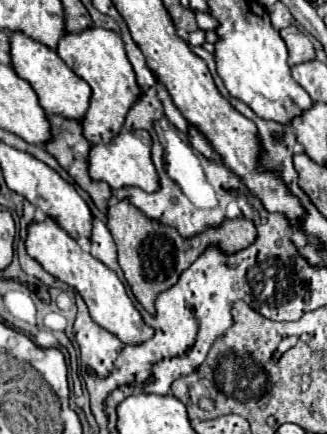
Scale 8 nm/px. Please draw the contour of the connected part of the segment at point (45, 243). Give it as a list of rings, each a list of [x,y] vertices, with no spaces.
[[[45,218],[43,222],[31,222],[27,226],[25,248],[27,248],[27,254],[33,260],[37,260],[51,276],[69,284],[81,294],[95,324],[103,326],[105,330],[109,330],[111,334],[115,334],[119,340],[127,344],[139,344],[153,336],[153,328],[149,328],[143,322],[139,310],[133,306],[117,274],[111,268],[107,268],[101,260],[91,256],[89,252],[83,252],[77,246],[77,242],[63,228],[59,228],[59,224],[55,224],[55,220]]]

